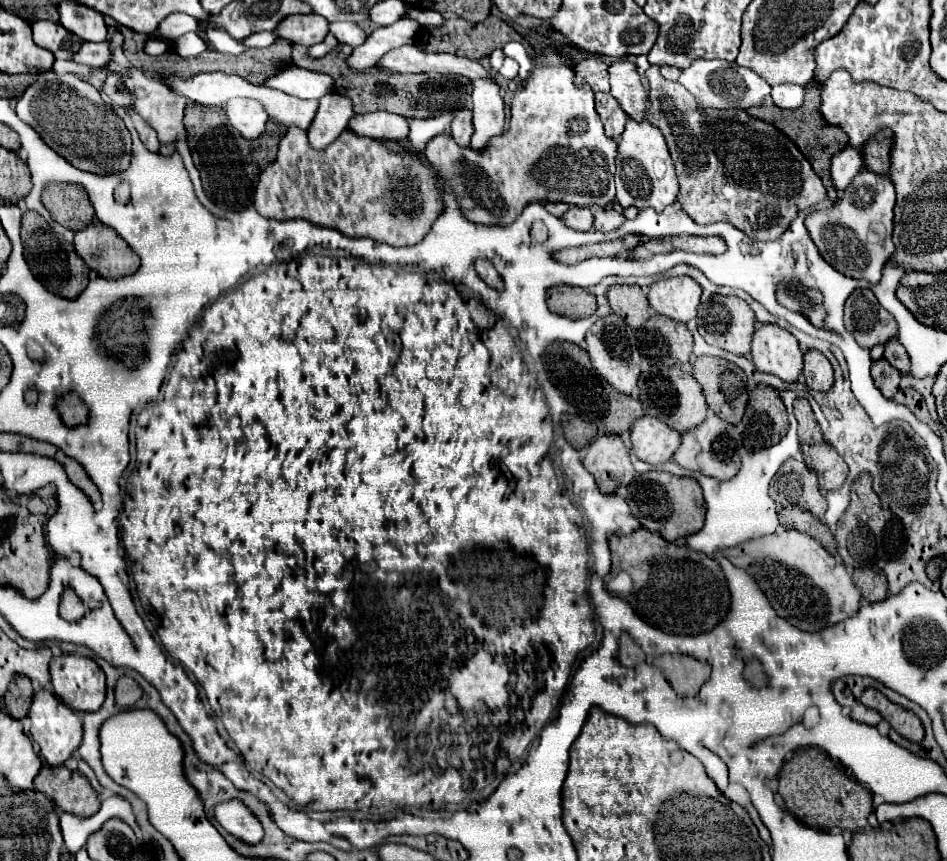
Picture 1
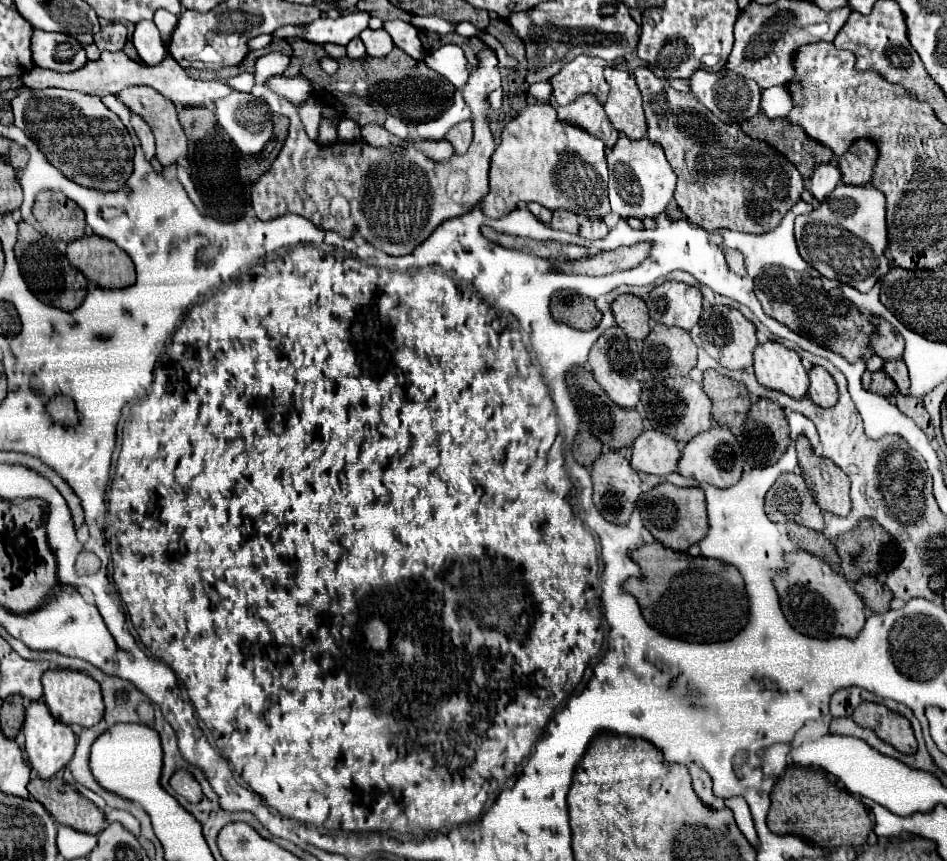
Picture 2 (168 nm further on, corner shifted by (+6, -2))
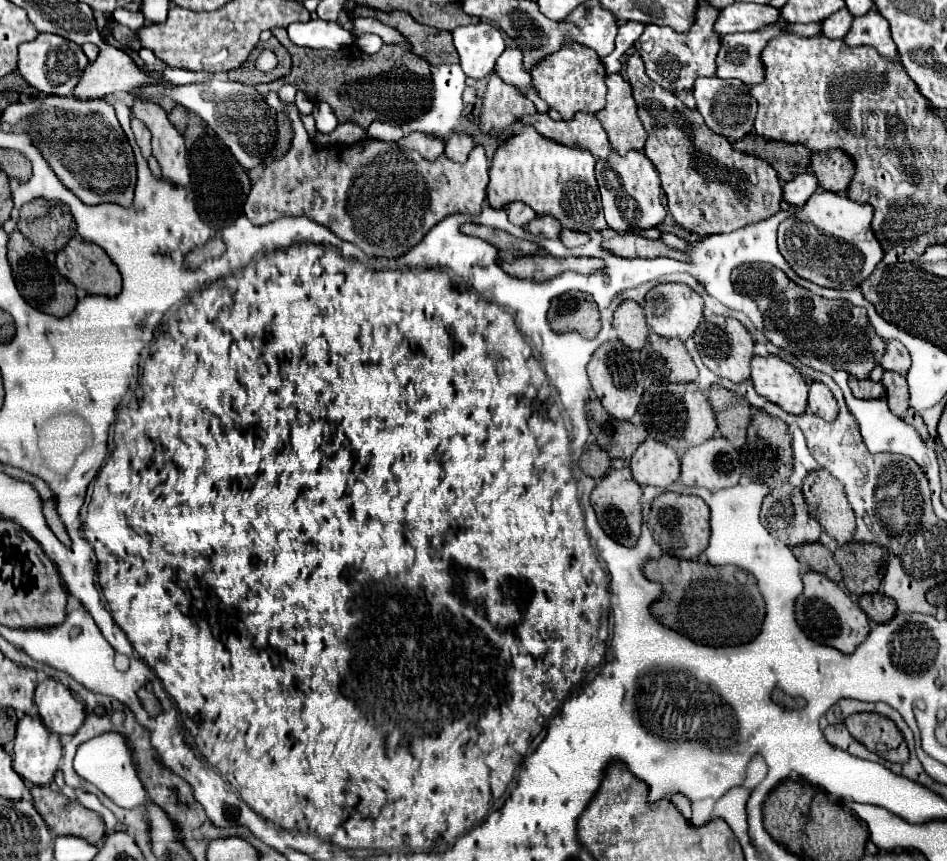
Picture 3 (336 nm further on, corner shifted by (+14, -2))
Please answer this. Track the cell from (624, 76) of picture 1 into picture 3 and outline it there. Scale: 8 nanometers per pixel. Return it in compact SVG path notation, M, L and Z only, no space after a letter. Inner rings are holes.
M608 74L606 86L606 108L600 110L596 116L602 122L612 148L622 156L630 150L644 150L646 130L638 118L630 84L620 74Z

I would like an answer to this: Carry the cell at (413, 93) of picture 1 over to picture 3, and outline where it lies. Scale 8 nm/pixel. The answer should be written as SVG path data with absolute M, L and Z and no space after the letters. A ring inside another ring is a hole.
M272 28L272 34L278 38L278 42L290 52L292 56L292 70L288 76L272 82L272 84L258 84L256 90L266 96L272 90L278 90L282 84L294 84L296 90L306 92L306 96L310 100L316 102L326 102L330 104L332 112L336 114L338 122L356 122L362 128L368 128L374 120L384 120L384 122L396 122L398 126L416 120L418 116L422 116L432 102L432 74L430 74L430 64L426 60L422 60L420 56L414 56L408 50L402 50L398 46L384 46L378 54L366 56L360 48L356 48L356 44L350 44L346 48L340 48L336 52L332 50L310 50L310 48L302 48L290 42L288 34L284 28Z

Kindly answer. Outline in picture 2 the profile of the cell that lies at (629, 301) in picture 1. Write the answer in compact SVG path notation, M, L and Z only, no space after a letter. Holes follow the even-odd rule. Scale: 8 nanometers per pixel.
M622 294L612 302L612 314L616 318L616 324L632 338L632 340L644 340L650 332L650 318L648 308L642 298L634 294Z

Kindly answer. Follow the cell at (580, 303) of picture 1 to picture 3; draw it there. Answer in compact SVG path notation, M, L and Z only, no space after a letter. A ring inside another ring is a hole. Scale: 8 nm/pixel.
M570 292L558 298L558 302L550 308L548 320L556 332L578 332L588 340L596 338L602 328L596 302L582 292Z

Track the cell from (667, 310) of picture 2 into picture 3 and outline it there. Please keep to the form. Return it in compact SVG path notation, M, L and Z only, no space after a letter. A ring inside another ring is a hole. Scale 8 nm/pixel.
M660 284L646 294L644 304L644 314L652 332L666 338L678 338L684 342L694 334L694 330L702 322L702 310L704 300L686 284Z

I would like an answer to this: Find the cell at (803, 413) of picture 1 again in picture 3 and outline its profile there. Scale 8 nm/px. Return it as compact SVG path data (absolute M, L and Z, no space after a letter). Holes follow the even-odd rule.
M820 468L806 476L802 494L810 508L810 516L820 522L822 530L828 532L838 546L848 544L856 532L856 518L842 484Z

